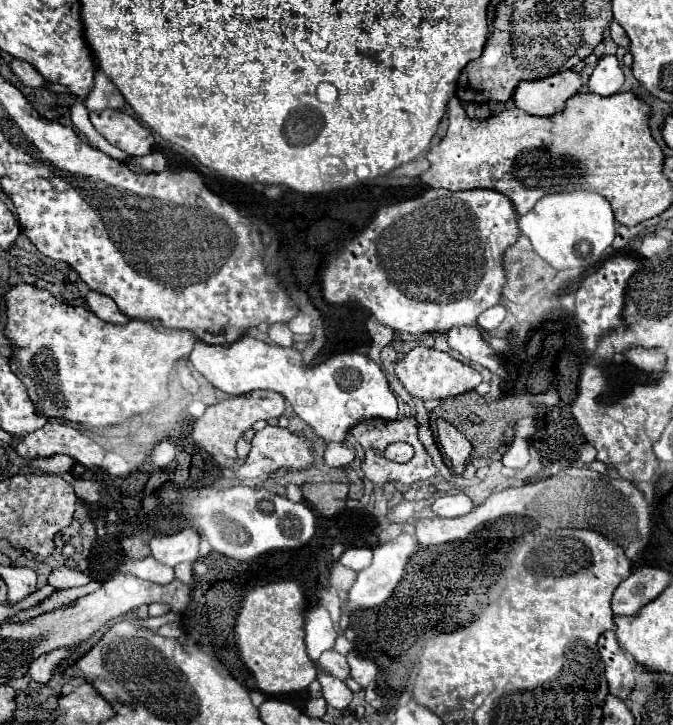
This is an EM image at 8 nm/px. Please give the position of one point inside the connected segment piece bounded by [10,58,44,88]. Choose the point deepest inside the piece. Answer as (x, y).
(26, 73)

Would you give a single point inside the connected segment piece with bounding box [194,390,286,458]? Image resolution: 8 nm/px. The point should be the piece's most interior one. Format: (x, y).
(218, 430)

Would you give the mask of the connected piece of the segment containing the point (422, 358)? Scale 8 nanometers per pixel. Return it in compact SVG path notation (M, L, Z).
M416 346L408 354L400 356L394 364L394 372L402 382L402 386L406 388L406 392L422 400L428 400L428 398L442 400L448 396L458 396L468 390L474 390L480 384L478 370L474 370L468 364L462 364L456 358L450 358L450 354L446 352L438 352L434 348L424 348L424 346Z

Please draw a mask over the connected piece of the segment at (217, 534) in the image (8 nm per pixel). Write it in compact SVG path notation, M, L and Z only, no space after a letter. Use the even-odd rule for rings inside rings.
M232 486L218 492L204 488L192 492L184 502L182 514L210 540L210 546L218 554L224 554L236 562L250 562L266 552L302 548L316 532L314 514L304 502L294 504L282 494L250 486Z

